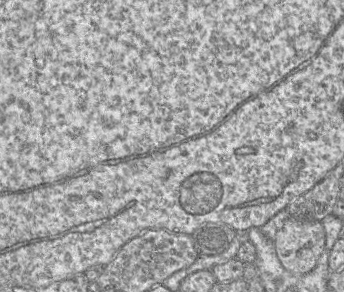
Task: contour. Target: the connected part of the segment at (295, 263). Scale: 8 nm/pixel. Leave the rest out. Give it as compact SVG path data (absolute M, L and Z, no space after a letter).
M286 209L278 212L259 230L273 241L276 255L282 266L295 275L306 274L314 269L325 246L325 231L321 222L291 218Z

